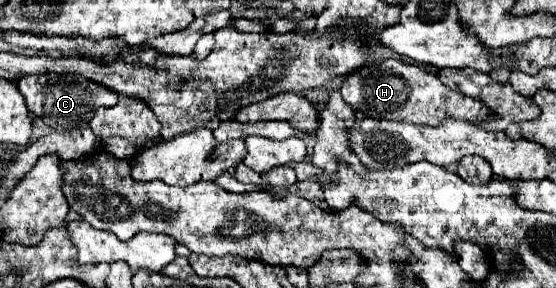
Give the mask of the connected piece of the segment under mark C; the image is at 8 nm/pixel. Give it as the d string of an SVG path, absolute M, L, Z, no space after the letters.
M29 75L17 83L19 91L25 97L27 109L41 117L49 127L57 131L67 131L85 125L91 121L93 111L99 107L113 107L119 101L119 95L89 81L79 75Z

